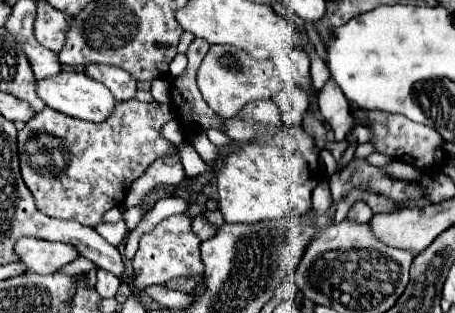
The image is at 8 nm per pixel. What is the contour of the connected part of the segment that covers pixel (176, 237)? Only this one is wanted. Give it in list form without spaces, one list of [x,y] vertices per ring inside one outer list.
[[[175,214],[157,224],[149,234],[143,234],[139,240],[139,250],[133,258],[133,284],[135,290],[151,286],[155,282],[167,282],[179,276],[199,276],[203,274],[203,262],[199,256],[199,238],[191,232],[189,216]]]

